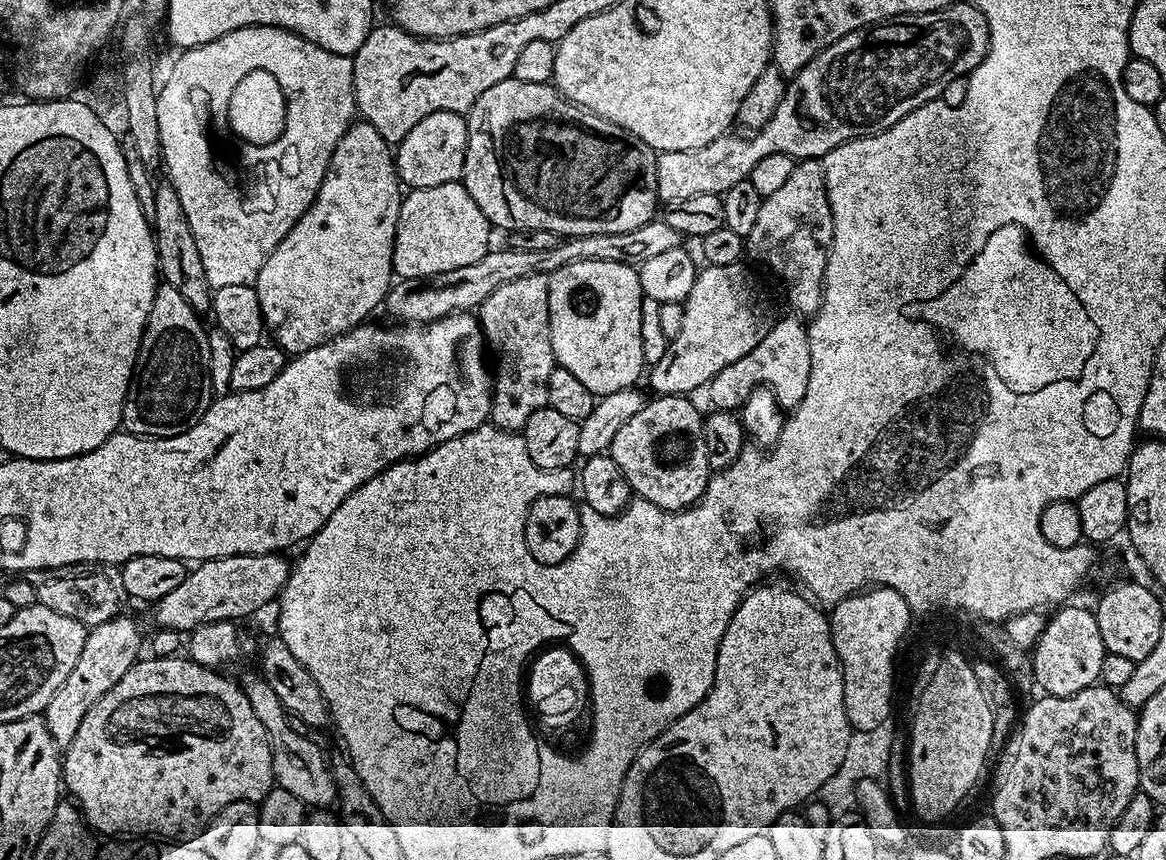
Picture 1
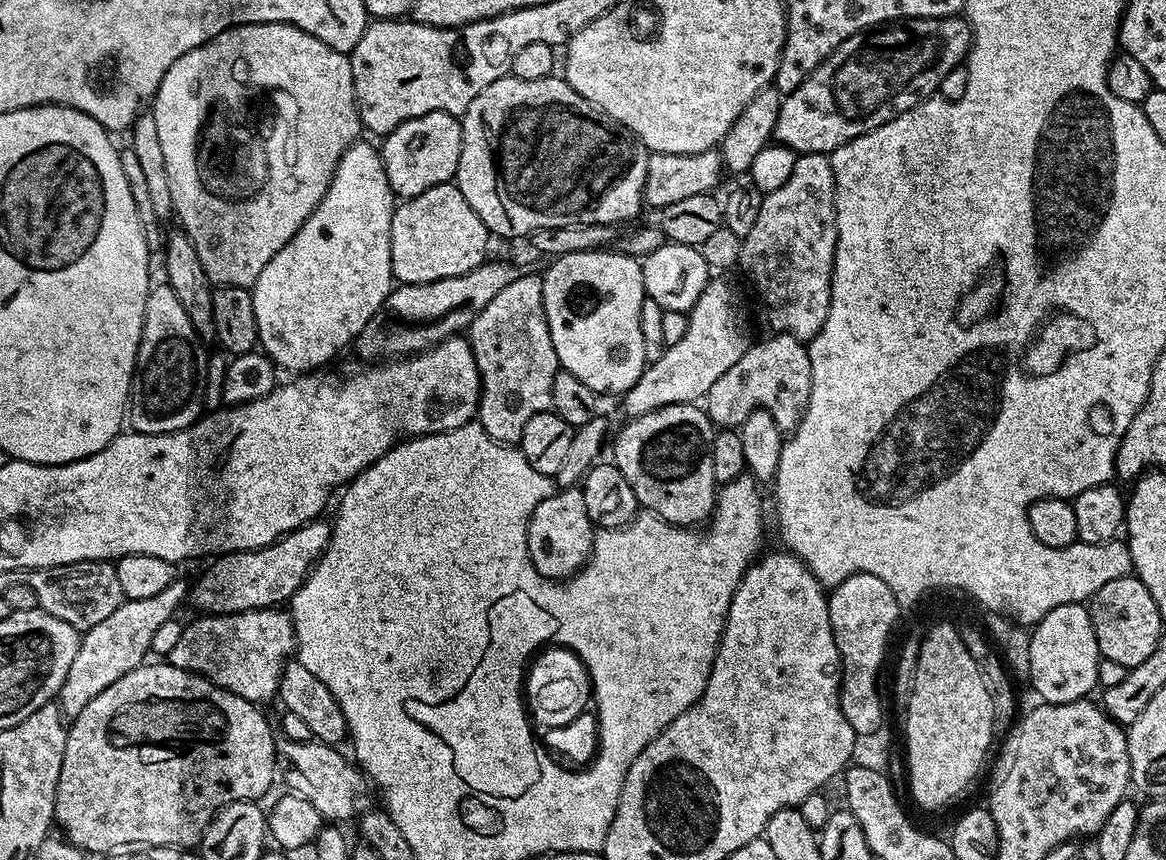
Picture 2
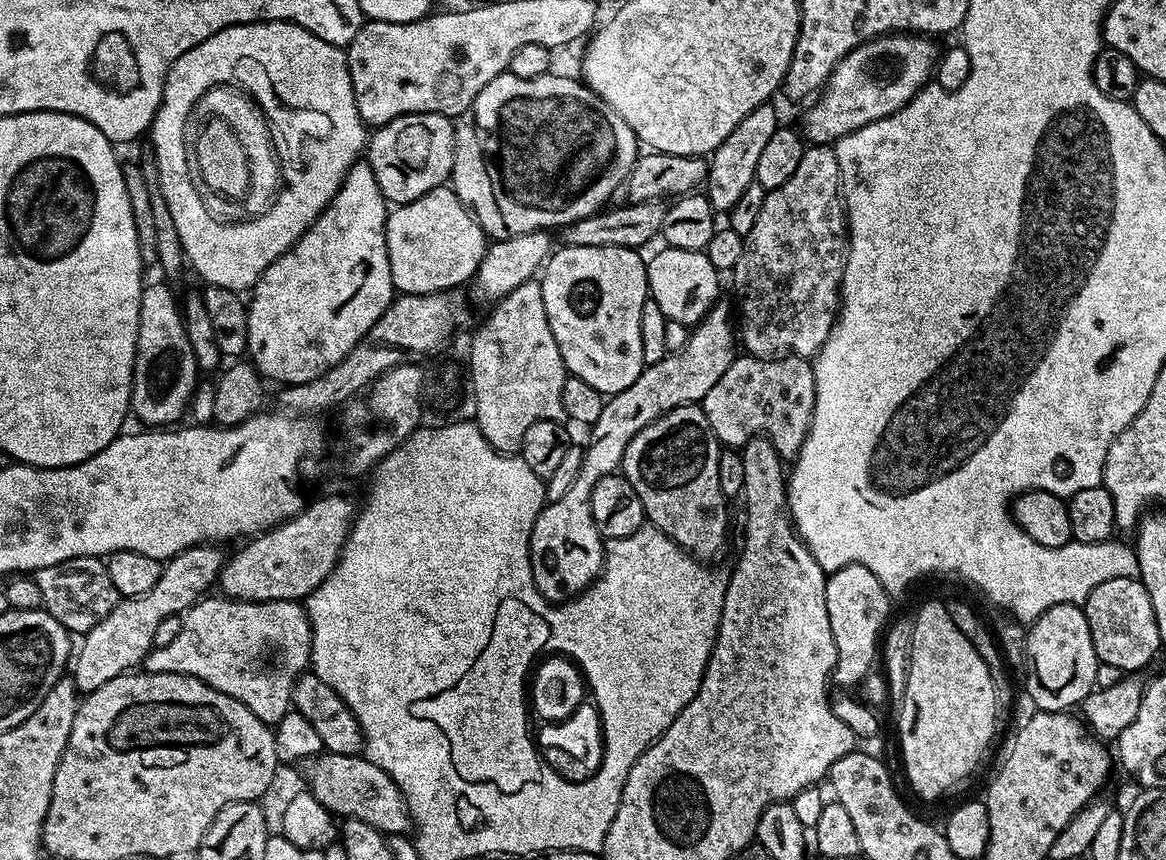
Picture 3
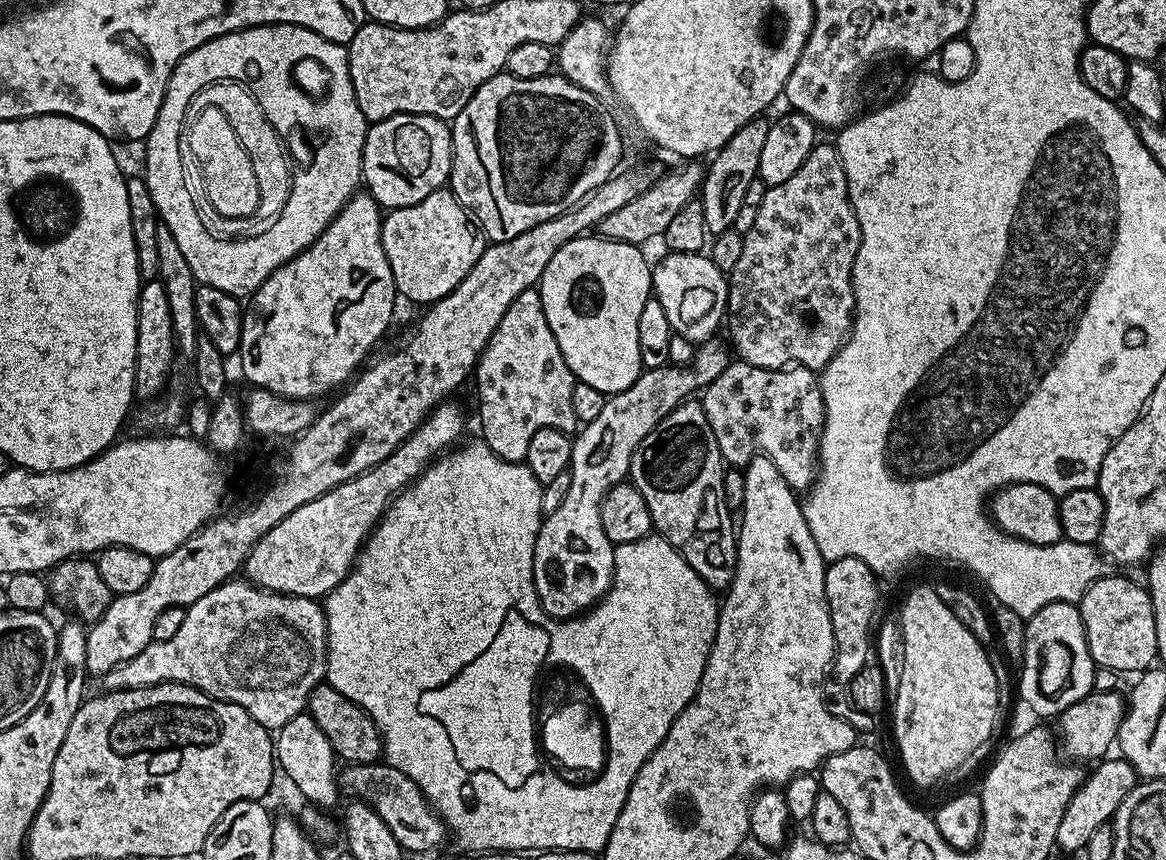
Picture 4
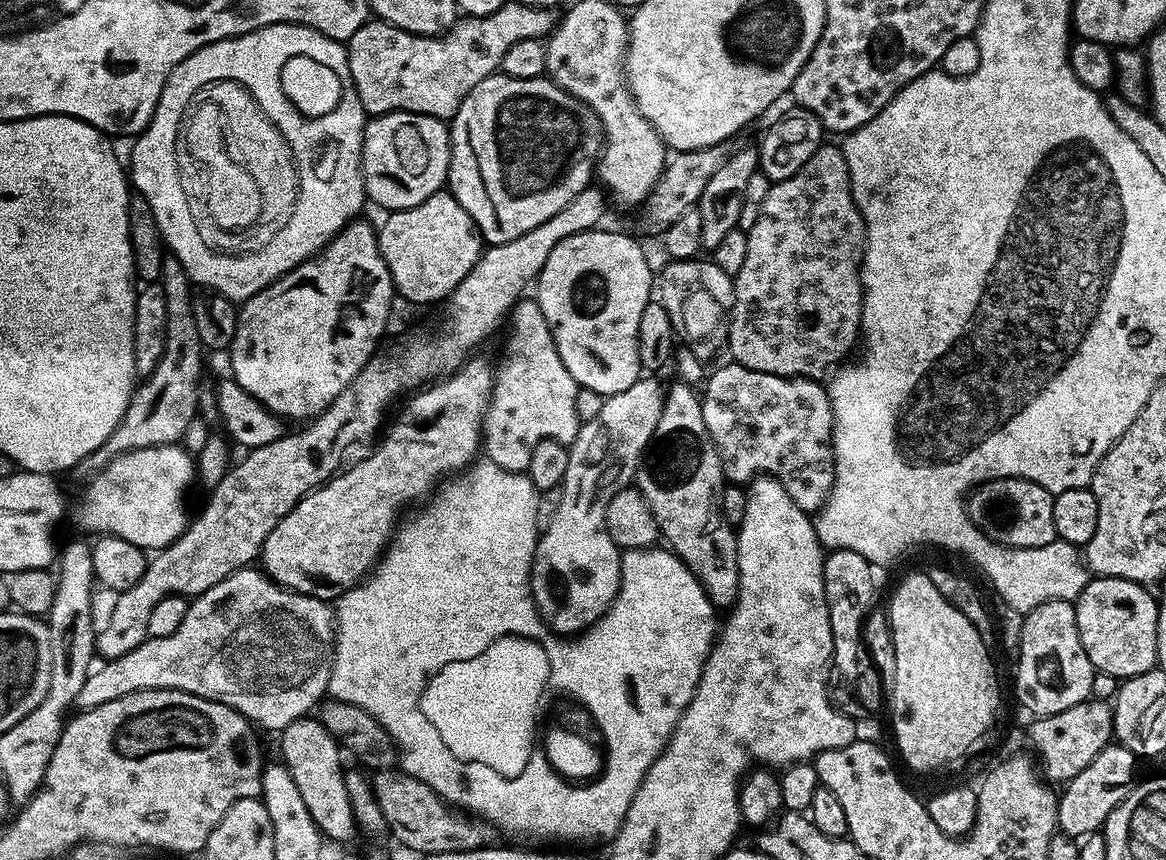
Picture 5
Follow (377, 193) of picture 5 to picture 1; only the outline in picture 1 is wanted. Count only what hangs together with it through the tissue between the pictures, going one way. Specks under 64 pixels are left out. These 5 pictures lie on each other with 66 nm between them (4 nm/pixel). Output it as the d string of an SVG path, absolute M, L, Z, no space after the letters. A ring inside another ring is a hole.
M435 112L422 118L394 148L396 174L401 185L413 189L459 181L464 174L467 141L468 121L461 113Z

